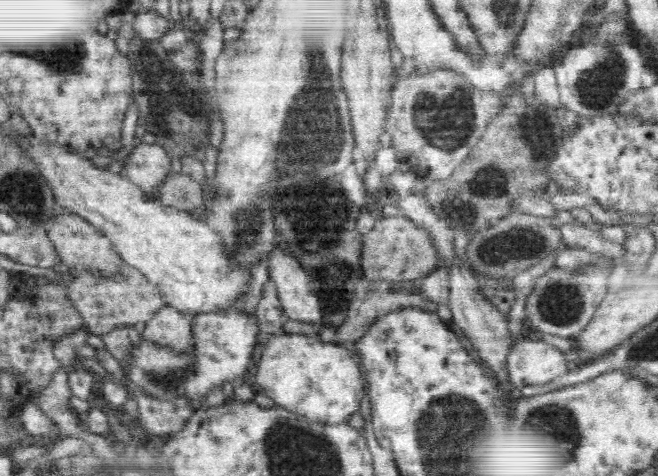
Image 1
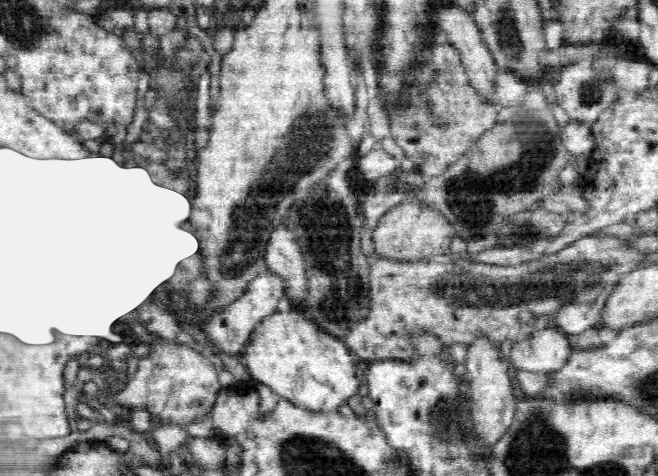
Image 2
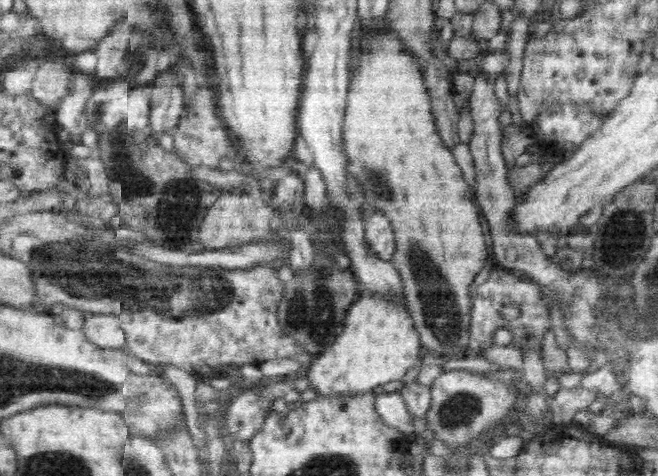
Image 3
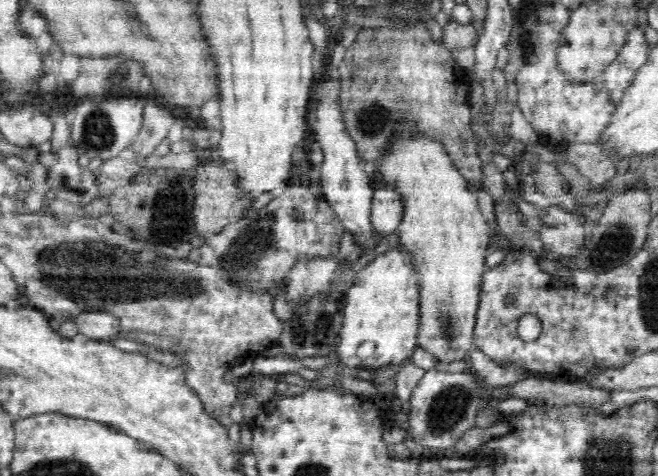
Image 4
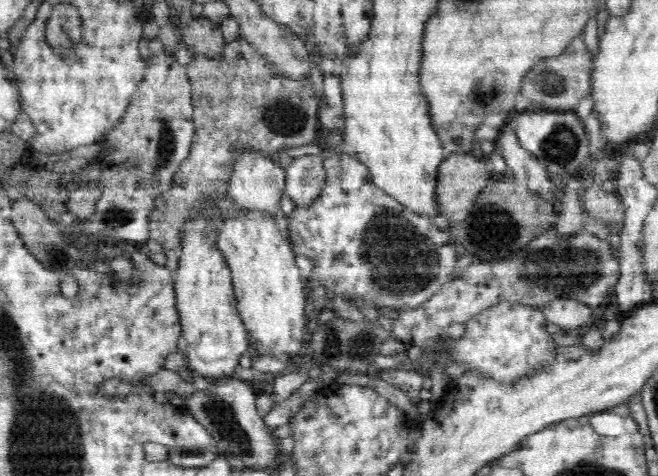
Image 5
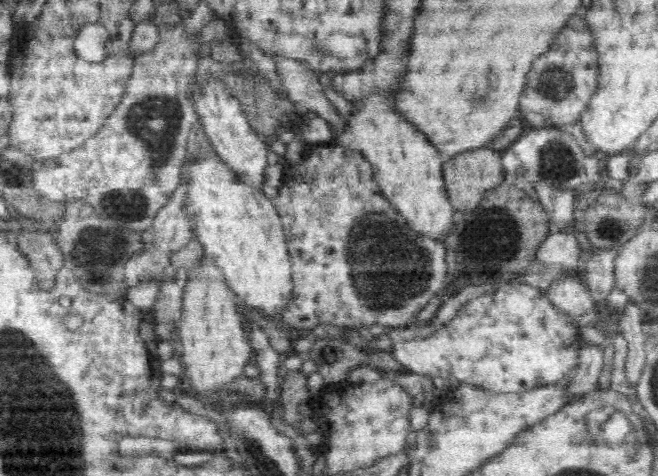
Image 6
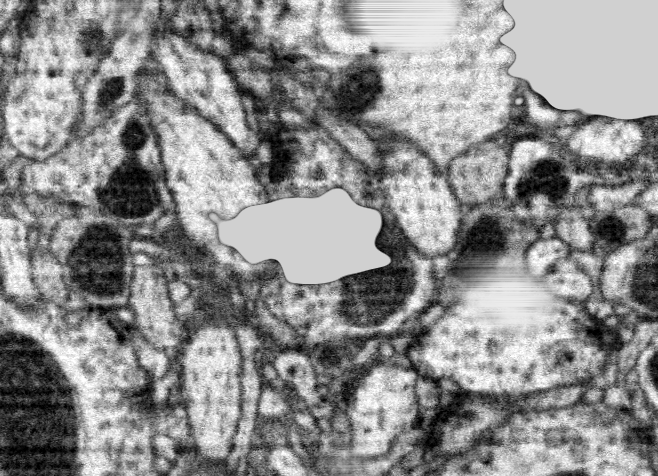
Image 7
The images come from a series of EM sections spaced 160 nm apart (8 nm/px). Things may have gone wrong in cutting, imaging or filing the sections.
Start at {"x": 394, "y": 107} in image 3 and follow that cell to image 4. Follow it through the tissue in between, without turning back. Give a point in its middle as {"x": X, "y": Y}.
{"x": 441, "y": 224}

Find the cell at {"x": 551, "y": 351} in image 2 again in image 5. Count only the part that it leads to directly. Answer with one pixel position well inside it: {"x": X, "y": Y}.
{"x": 567, "y": 312}

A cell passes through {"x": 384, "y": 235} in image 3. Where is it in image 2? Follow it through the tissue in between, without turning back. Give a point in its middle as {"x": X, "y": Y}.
{"x": 282, "y": 256}

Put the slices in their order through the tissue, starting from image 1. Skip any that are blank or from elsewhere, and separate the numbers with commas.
1, 2, 3, 4, 5, 6, 7

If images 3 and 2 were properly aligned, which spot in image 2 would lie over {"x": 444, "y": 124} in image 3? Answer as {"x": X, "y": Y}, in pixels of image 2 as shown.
{"x": 213, "y": 117}

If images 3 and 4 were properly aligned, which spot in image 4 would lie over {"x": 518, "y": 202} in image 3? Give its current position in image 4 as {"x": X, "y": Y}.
{"x": 518, "y": 195}

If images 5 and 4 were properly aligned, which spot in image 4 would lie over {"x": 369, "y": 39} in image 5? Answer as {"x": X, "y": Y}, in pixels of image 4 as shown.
{"x": 288, "y": 39}

